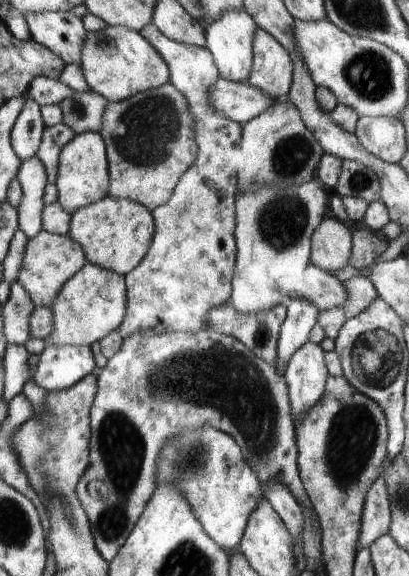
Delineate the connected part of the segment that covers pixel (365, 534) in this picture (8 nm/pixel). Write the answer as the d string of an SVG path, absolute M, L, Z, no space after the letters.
M384 477L373 482L367 490L360 519L358 540L354 547L357 555L361 548L368 548L371 543L389 531L390 505Z

